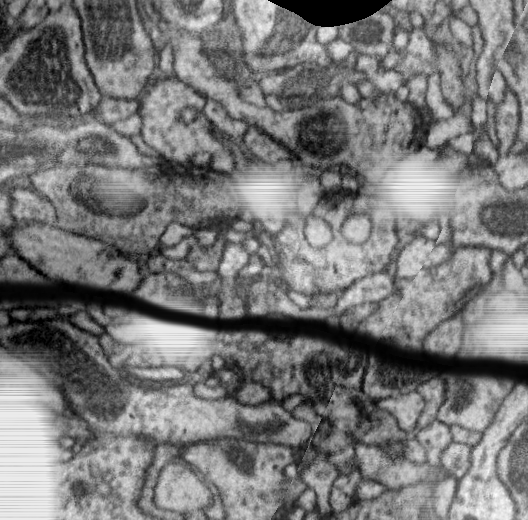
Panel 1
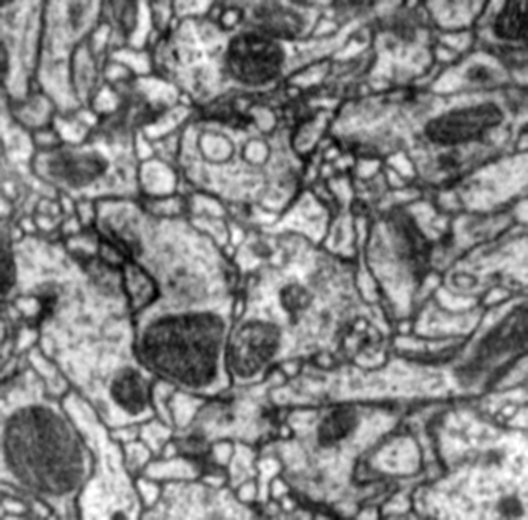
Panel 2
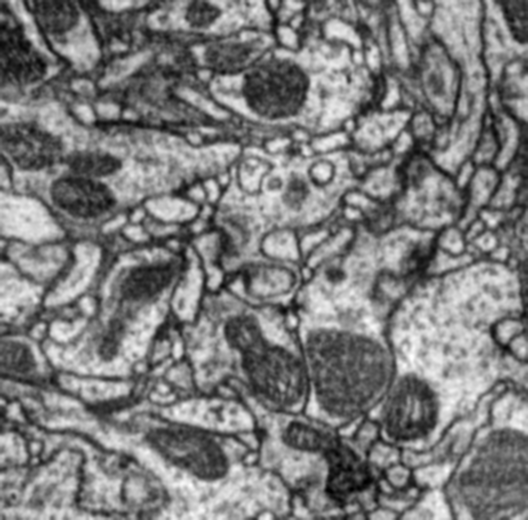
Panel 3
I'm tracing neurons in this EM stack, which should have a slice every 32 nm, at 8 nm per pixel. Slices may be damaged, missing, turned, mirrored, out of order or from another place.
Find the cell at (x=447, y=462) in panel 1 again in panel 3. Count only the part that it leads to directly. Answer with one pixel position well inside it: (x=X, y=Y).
(x=400, y=476)

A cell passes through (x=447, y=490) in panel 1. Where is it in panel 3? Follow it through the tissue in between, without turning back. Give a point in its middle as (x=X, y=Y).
(x=383, y=519)

